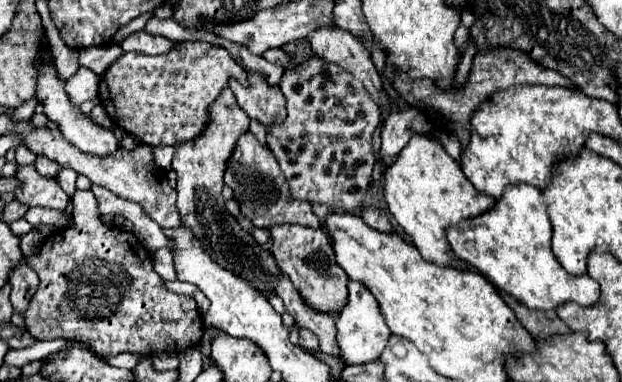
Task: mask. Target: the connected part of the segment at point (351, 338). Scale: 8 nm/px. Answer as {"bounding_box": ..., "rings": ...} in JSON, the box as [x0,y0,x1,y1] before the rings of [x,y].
{"bounding_box":[337,281,391,365],"rings":[[[349,281],[349,303],[337,317],[337,343],[345,365],[375,361],[379,353],[383,353],[389,337],[391,337],[391,331],[383,321],[383,315],[379,311],[379,305],[373,293],[359,281]]]}

